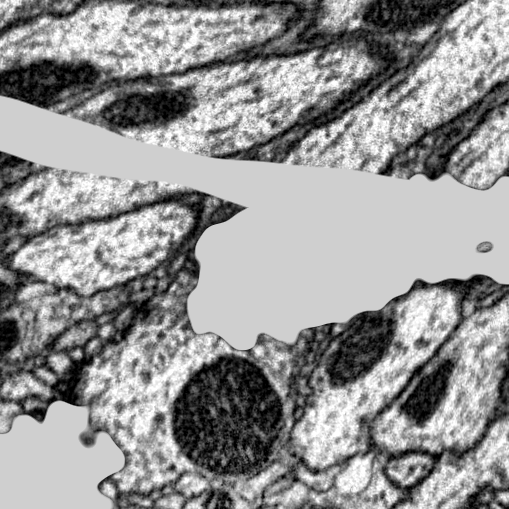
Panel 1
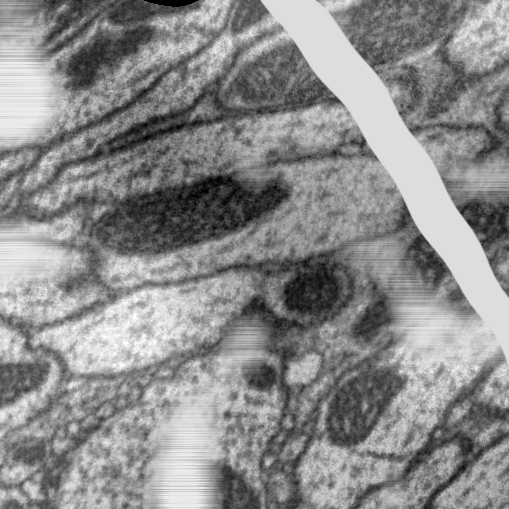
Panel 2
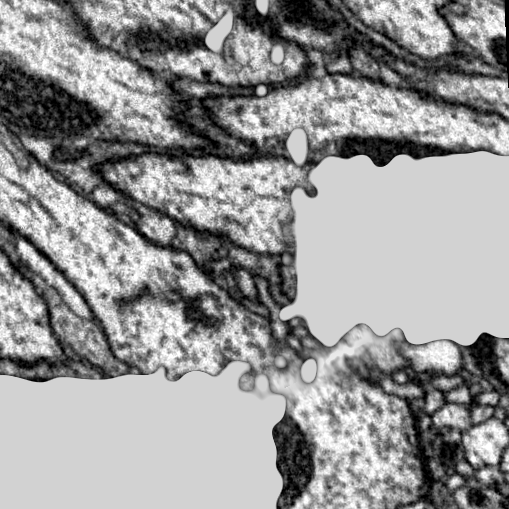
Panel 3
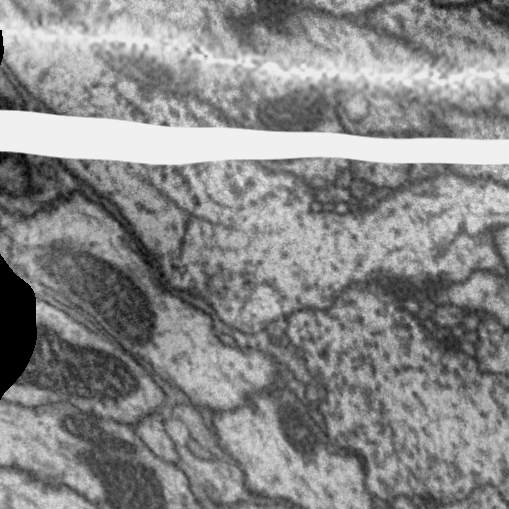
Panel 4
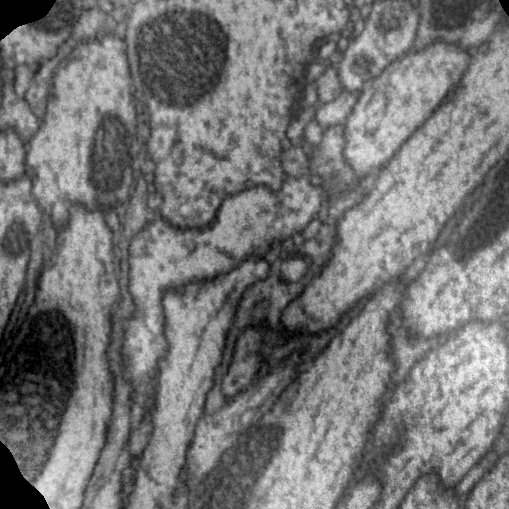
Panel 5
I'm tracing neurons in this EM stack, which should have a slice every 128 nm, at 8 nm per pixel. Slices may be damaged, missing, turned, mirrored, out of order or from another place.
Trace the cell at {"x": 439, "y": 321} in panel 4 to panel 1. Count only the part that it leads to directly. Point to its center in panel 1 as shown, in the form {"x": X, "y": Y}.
{"x": 77, "y": 335}

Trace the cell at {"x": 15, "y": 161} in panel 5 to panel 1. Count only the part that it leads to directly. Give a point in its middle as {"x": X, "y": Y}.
{"x": 407, "y": 470}

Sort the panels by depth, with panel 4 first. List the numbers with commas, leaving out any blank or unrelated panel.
4, 5, 3, 1, 2

